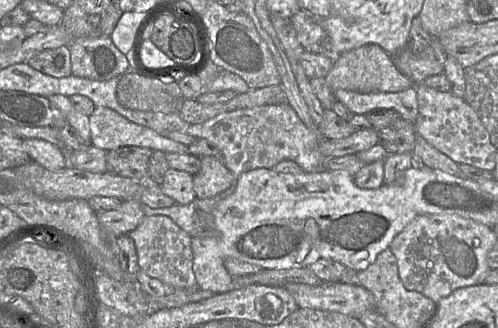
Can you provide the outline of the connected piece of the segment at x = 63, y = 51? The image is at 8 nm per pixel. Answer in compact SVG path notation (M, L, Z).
M68 45L37 52L30 56L26 62L34 69L56 78L72 75L70 47Z

